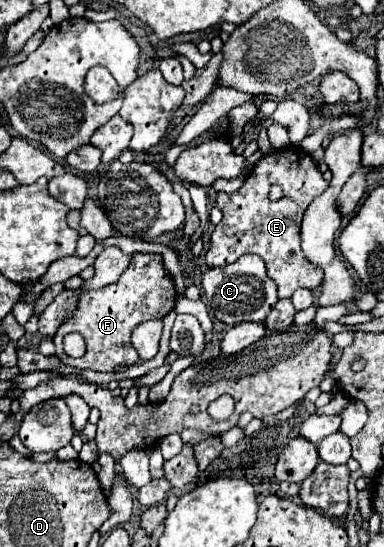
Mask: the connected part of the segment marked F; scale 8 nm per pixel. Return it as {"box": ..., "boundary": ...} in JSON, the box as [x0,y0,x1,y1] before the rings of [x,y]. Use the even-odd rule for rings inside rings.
{"box":[54,254,176,372],"boundary":[[[134,254],[128,270],[120,276],[118,282],[102,288],[90,290],[80,296],[76,314],[66,320],[54,338],[56,354],[62,364],[96,370],[96,372],[112,372],[116,366],[130,366],[139,359],[139,356],[130,342],[130,334],[134,326],[148,320],[162,320],[176,304],[176,290],[172,276],[168,274],[162,256],[158,254]],[[70,332],[80,332],[86,340],[86,354],[82,358],[70,358],[64,348],[62,340]]]}

